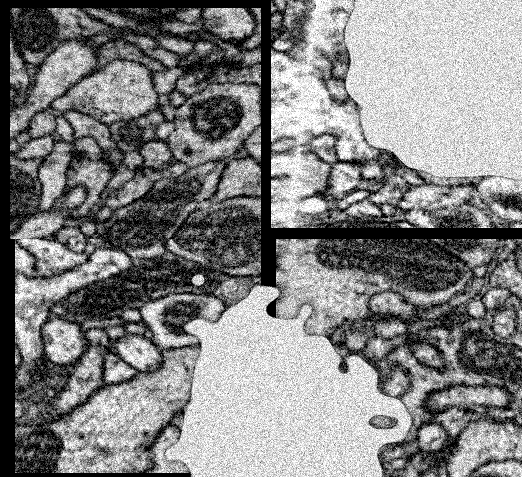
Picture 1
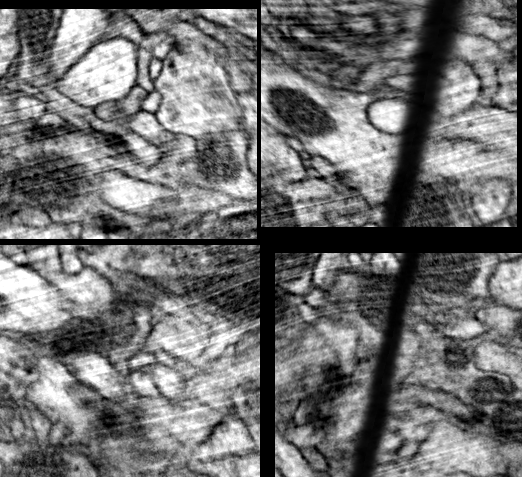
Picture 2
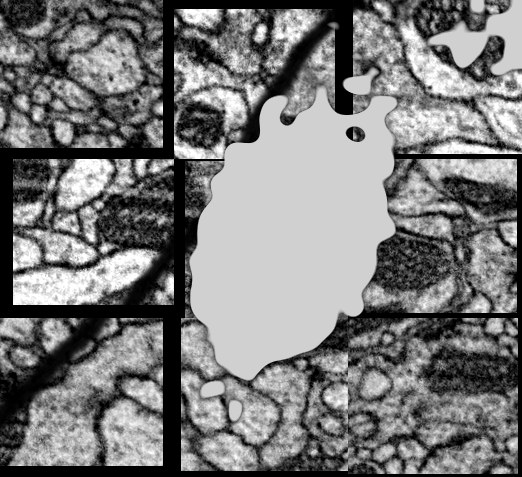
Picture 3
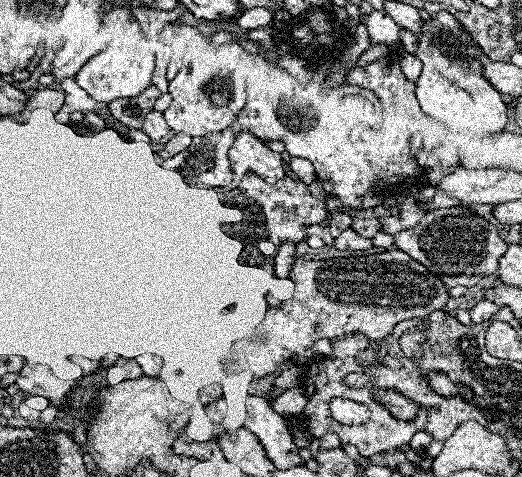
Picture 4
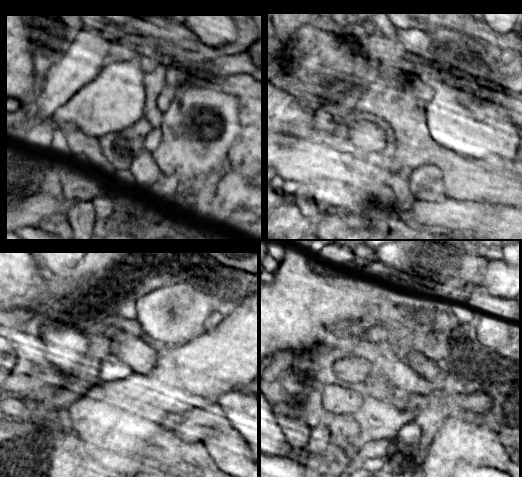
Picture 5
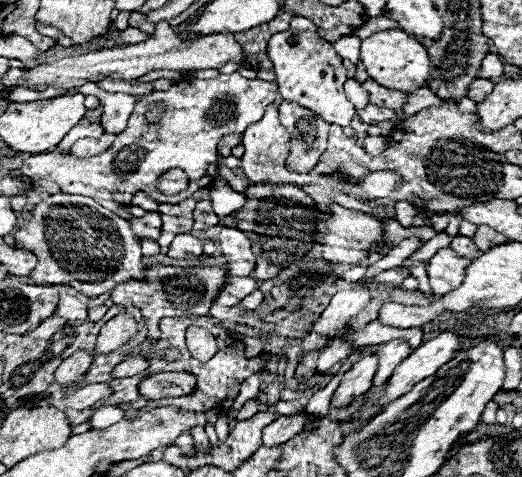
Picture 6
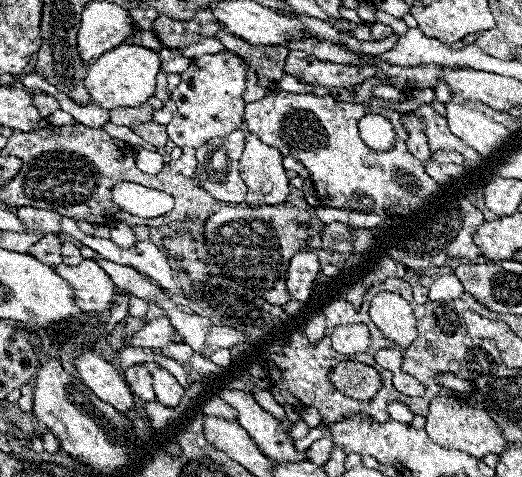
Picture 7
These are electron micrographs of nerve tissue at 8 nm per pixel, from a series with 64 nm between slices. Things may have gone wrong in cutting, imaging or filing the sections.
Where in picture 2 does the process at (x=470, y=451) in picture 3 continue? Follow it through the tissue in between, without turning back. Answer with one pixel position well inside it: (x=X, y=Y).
(x=450, y=449)

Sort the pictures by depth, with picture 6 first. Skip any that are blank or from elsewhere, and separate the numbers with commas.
6, 7, 2, 4, 5, 1, 3

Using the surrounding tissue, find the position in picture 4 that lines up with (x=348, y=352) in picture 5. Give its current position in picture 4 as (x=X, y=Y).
(x=356, y=367)

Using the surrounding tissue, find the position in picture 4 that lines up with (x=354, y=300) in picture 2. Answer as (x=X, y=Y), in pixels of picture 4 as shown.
(x=320, y=288)

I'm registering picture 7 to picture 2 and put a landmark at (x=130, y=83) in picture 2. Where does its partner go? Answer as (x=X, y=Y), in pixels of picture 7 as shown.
(x=147, y=92)

